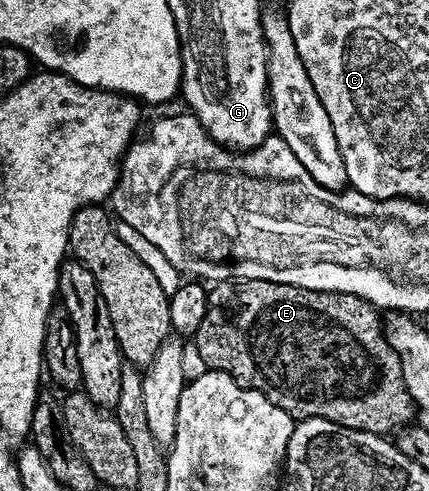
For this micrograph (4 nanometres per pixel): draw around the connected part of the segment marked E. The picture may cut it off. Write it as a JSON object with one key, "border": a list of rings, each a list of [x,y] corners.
{"border":[[[225,280],[216,283],[208,291],[205,318],[201,321],[199,329],[195,331],[193,343],[201,352],[201,357],[207,363],[208,369],[216,372],[228,372],[243,387],[252,388],[261,394],[265,394],[265,398],[269,398],[269,402],[273,402],[273,406],[281,406],[281,410],[288,412],[292,418],[299,420],[325,418],[329,422],[340,424],[346,428],[361,430],[362,432],[374,432],[376,436],[387,436],[412,423],[411,395],[403,381],[401,364],[397,354],[387,341],[384,321],[375,305],[359,296],[354,296],[348,292],[318,292],[308,288],[298,288],[292,284],[278,284],[268,280]]]}

